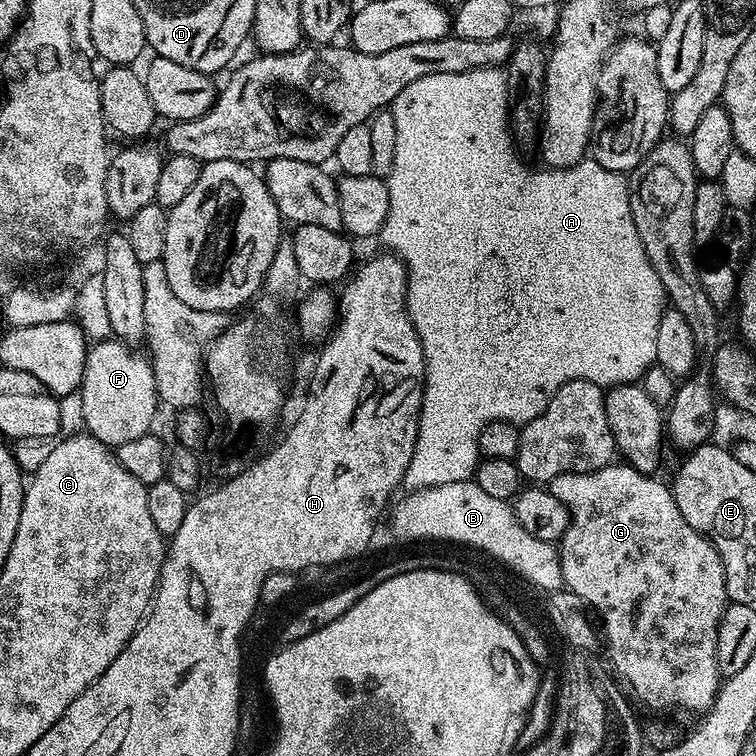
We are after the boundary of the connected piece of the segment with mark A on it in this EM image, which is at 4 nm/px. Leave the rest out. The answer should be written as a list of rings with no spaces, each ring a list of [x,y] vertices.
[[[475,68],[462,74],[430,74],[426,78],[418,78],[418,82],[410,82],[397,94],[394,101],[396,108],[396,153],[392,156],[392,173],[386,176],[388,185],[388,197],[390,206],[388,207],[388,220],[381,226],[378,233],[378,240],[385,244],[387,251],[391,255],[404,261],[408,269],[408,316],[412,319],[416,332],[420,335],[420,341],[424,347],[424,401],[420,404],[420,434],[416,440],[416,453],[410,462],[407,471],[404,472],[403,483],[411,486],[413,489],[433,488],[442,486],[450,482],[462,482],[475,477],[476,465],[480,463],[480,435],[482,430],[490,422],[495,420],[509,420],[511,424],[523,426],[528,424],[538,414],[546,410],[552,395],[558,391],[563,384],[569,384],[571,380],[589,380],[601,386],[615,386],[619,384],[635,384],[643,377],[649,367],[656,364],[656,351],[658,350],[659,326],[666,311],[666,293],[650,258],[642,244],[642,238],[634,224],[634,214],[632,213],[632,194],[630,184],[621,173],[614,170],[606,170],[595,159],[585,158],[573,168],[561,168],[559,170],[543,170],[544,172],[531,172],[522,161],[516,157],[516,148],[512,145],[514,141],[513,133],[510,131],[510,100],[508,104],[508,88],[510,92],[510,80],[507,75],[503,76],[500,68]]]

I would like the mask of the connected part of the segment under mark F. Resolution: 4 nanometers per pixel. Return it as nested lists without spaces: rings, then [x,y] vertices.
[[[116,338],[93,343],[84,360],[84,374],[78,389],[87,435],[109,446],[119,446],[149,435],[158,407],[156,372],[148,356],[139,356],[135,347]]]

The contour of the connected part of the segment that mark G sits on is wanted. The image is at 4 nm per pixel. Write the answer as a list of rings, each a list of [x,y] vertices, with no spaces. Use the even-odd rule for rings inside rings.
[[[613,462],[607,468],[599,468],[597,472],[567,472],[547,481],[548,492],[567,504],[568,512],[572,515],[566,534],[558,544],[560,565],[567,591],[578,594],[585,605],[592,607],[593,604],[600,611],[600,616],[604,619],[604,632],[608,635],[608,648],[612,651],[612,660],[616,663],[617,670],[620,671],[619,679],[632,687],[631,695],[633,697],[636,695],[646,707],[653,708],[656,712],[681,708],[684,712],[704,714],[716,703],[722,688],[722,669],[720,659],[716,656],[716,643],[720,621],[723,620],[730,604],[728,571],[724,568],[724,557],[721,556],[719,548],[707,536],[700,533],[695,523],[689,522],[682,514],[680,501],[674,495],[673,489],[669,485],[667,488],[662,481],[655,480],[656,478],[655,475],[634,470],[627,462]]]

